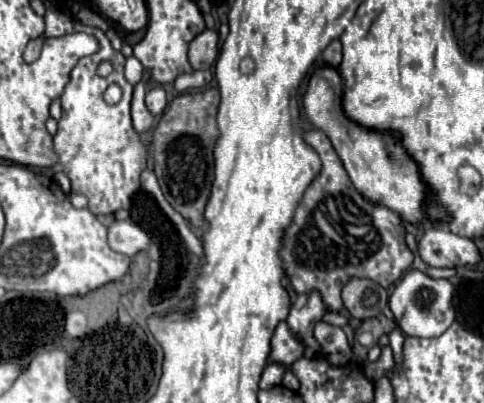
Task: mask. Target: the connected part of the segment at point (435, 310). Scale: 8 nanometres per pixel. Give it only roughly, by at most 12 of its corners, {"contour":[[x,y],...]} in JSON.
{"contour":[[412,270],[388,304],[406,336],[440,336],[454,322],[448,280]]}

